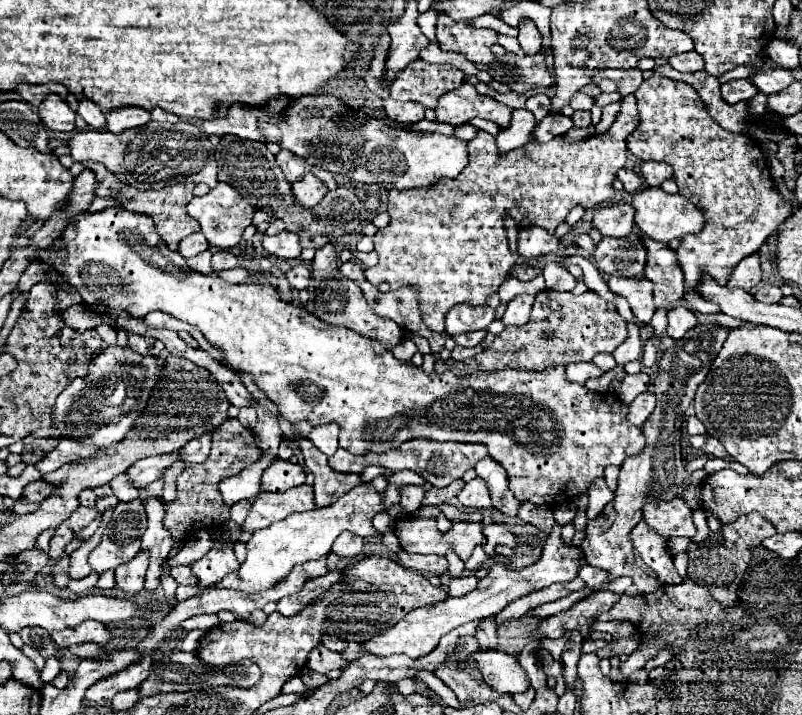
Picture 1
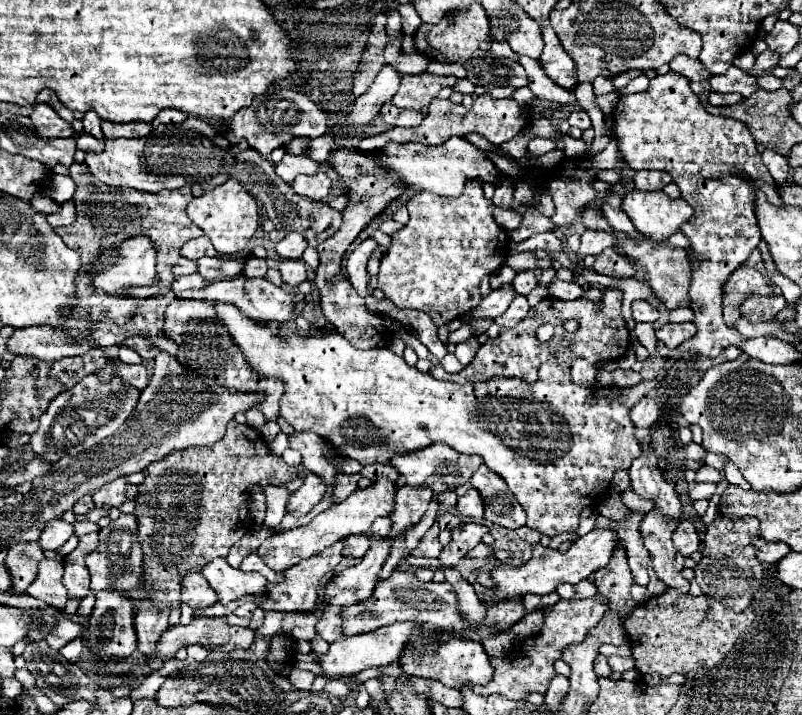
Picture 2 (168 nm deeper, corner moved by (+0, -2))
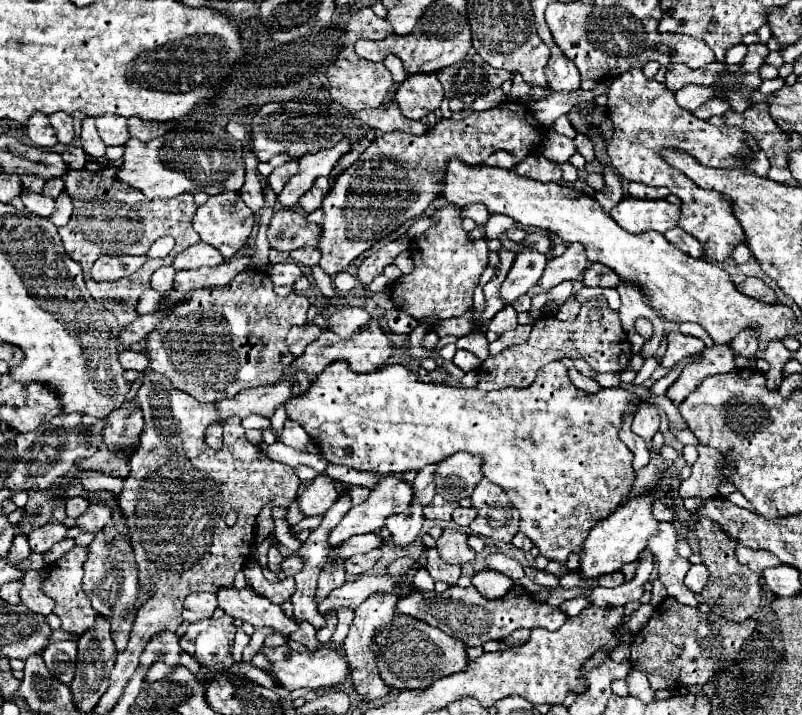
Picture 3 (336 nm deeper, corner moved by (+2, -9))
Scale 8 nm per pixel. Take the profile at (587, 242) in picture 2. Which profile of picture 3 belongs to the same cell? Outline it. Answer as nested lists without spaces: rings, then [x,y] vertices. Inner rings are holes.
[[[571,244],[563,256],[547,262],[539,286],[543,290],[549,290],[563,280],[577,280],[587,270],[587,266],[589,260],[585,258],[585,248],[581,244]]]

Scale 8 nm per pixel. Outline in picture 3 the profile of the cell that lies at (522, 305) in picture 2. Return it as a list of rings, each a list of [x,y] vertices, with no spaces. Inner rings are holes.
[[[505,306],[503,310],[499,310],[499,312],[491,318],[487,330],[495,332],[495,334],[503,334],[503,332],[515,330],[517,324],[519,324],[519,322],[517,322],[517,312],[513,310],[513,306]]]

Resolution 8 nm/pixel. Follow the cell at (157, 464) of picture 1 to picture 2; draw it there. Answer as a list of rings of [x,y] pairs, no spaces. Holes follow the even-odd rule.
[[[123,477],[103,485],[99,491],[93,493],[93,503],[97,509],[105,509],[105,507],[119,507],[125,501],[125,489],[127,483]]]

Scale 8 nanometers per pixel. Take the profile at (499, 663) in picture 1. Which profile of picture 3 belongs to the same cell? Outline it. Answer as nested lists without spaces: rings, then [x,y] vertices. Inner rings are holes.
[[[395,614],[393,622],[375,636],[373,650],[377,652],[377,668],[381,678],[385,680],[385,684],[397,690],[427,688],[435,680],[463,672],[469,666],[465,644],[459,638],[447,636],[439,628],[433,628],[405,614]],[[421,646],[427,648],[421,652]]]

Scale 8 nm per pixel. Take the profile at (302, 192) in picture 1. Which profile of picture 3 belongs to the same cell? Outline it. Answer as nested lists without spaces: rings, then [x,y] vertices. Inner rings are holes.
[[[317,178],[317,182],[311,186],[311,190],[307,190],[301,198],[299,198],[299,206],[305,210],[305,212],[313,212],[321,206],[325,194],[329,192],[331,184],[329,184],[329,178]]]

